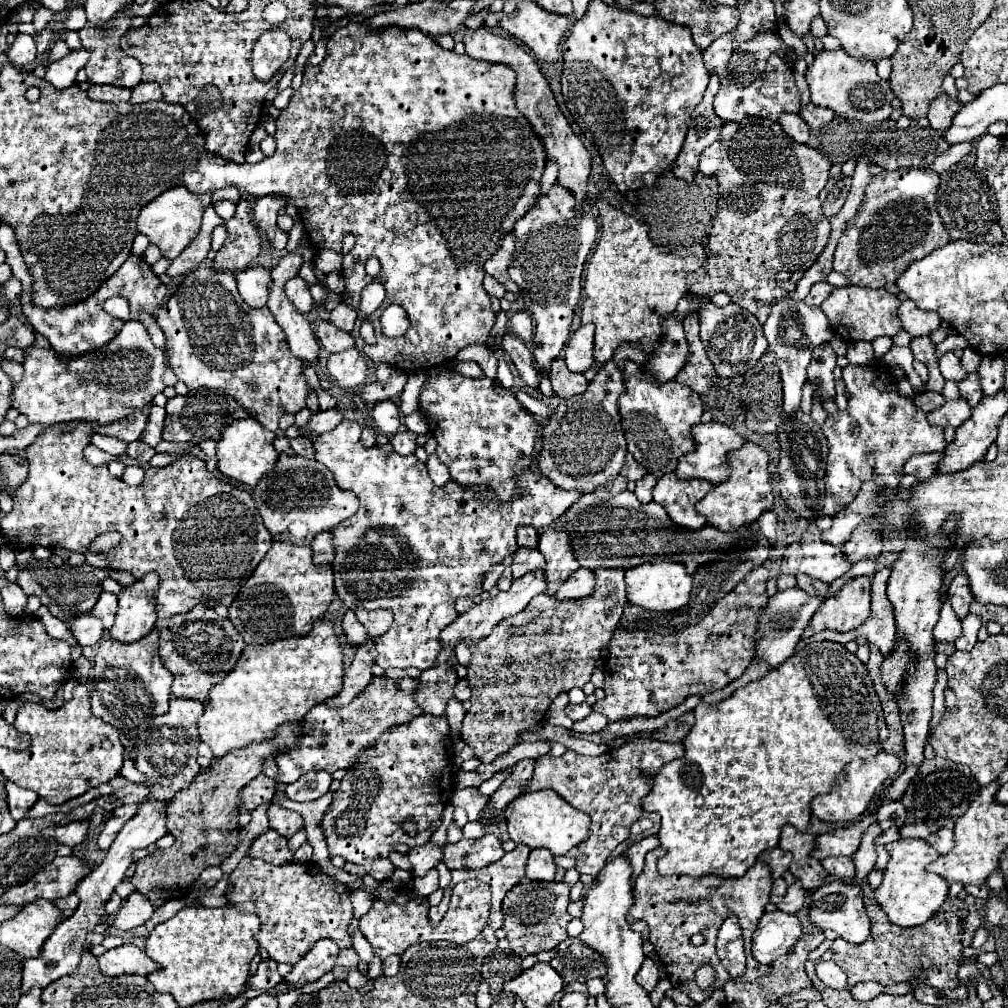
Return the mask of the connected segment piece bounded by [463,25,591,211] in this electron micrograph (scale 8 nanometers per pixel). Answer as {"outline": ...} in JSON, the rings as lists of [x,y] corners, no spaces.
{"outline":[[[484,25],[478,29],[467,29],[463,43],[465,43],[467,55],[471,59],[483,59],[489,63],[503,63],[503,65],[509,65],[517,73],[517,85],[513,91],[517,109],[525,115],[525,119],[533,127],[535,135],[543,143],[545,153],[547,153],[547,161],[555,161],[559,165],[557,185],[561,185],[573,193],[575,211],[581,211],[583,203],[585,203],[585,193],[587,193],[587,179],[591,173],[591,155],[585,149],[585,145],[579,141],[579,137],[571,131],[571,127],[569,127],[567,119],[563,117],[563,113],[561,113],[545,77],[541,75],[535,59],[521,45],[511,45],[511,39],[493,34]]]}

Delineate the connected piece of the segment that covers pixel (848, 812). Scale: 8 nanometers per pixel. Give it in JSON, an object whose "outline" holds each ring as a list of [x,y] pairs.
{"outline":[[[881,751],[881,753],[877,753],[875,757],[869,757],[869,759],[855,759],[853,763],[849,763],[845,767],[847,781],[841,787],[837,787],[831,793],[817,795],[813,799],[813,805],[811,805],[813,815],[821,821],[827,821],[827,823],[839,823],[839,825],[853,823],[855,819],[859,819],[865,813],[871,799],[887,783],[887,779],[895,779],[899,775],[899,767],[901,767],[899,757],[885,753],[885,751]]]}

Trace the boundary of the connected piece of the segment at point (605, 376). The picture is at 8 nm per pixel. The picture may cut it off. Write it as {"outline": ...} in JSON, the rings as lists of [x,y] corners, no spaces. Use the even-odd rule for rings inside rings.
{"outline":[[[609,361],[599,365],[597,377],[589,383],[581,399],[571,397],[557,405],[549,423],[541,431],[543,449],[539,455],[539,469],[547,479],[551,479],[551,483],[561,489],[577,489],[585,495],[615,479],[627,455],[625,435],[621,433],[617,413],[617,397],[621,391],[613,391],[621,387],[623,375],[619,367]]]}

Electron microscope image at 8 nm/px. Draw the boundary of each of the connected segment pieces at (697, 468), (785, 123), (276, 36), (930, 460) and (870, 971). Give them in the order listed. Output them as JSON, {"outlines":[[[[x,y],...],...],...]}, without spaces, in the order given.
{"outlines":[[[[717,421],[693,425],[691,435],[695,449],[679,459],[675,475],[679,479],[697,477],[711,483],[723,483],[729,477],[725,455],[739,449],[745,439],[741,439],[731,427]]],[[[783,113],[779,117],[779,125],[783,127],[783,131],[793,137],[797,143],[807,143],[811,129],[807,127],[807,123],[803,123],[803,119],[797,113]]],[[[269,29],[265,31],[255,47],[253,47],[253,73],[259,81],[271,81],[273,75],[287,63],[289,59],[289,37],[281,29]]],[[[931,453],[931,455],[913,455],[905,465],[903,471],[909,475],[915,475],[919,481],[927,481],[937,471],[937,463],[941,461],[943,453]]],[[[869,905],[865,911],[871,919],[871,933],[867,941],[861,945],[851,945],[839,937],[833,941],[831,949],[819,957],[819,961],[837,963],[847,973],[849,988],[861,981],[875,981],[885,987],[901,981],[913,981],[913,969],[917,967],[927,971],[927,985],[937,989],[957,987],[955,977],[961,961],[961,927],[955,913],[937,913],[923,925],[903,929],[893,925],[879,905]]]]}

